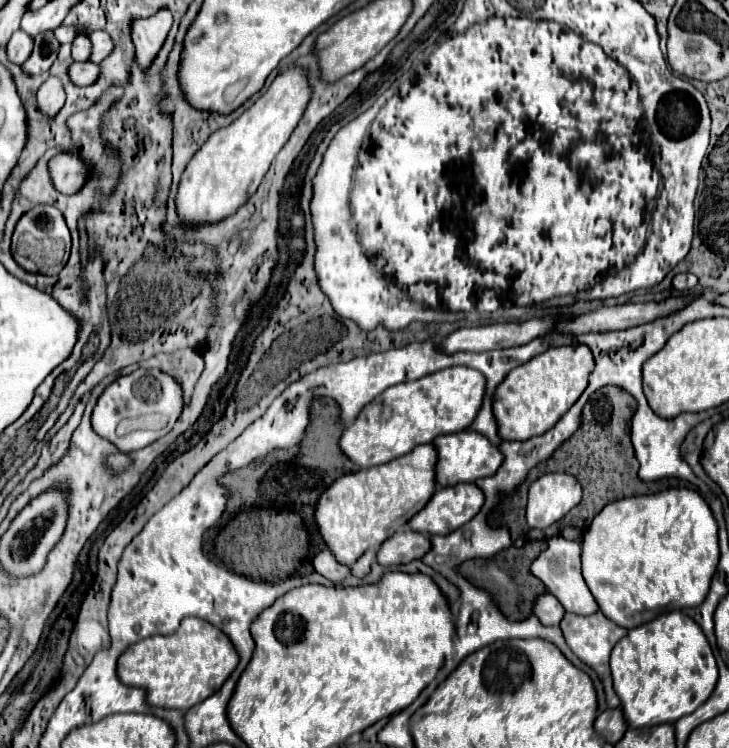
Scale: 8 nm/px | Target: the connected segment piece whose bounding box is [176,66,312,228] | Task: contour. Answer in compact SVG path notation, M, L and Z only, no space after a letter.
M292 66L280 72L268 92L264 92L242 116L238 116L230 126L214 132L202 144L186 166L176 196L178 214L184 218L188 228L202 222L224 220L224 216L236 212L236 208L240 208L240 204L256 192L272 160L284 148L304 116L310 98L312 86L308 84L308 70L302 66Z

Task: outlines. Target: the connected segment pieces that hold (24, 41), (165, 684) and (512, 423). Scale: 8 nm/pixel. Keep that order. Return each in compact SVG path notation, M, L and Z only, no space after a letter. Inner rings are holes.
M18 30L12 34L10 42L8 42L8 58L16 64L22 64L30 58L34 48L34 40L30 34L26 34L24 30Z
M184 618L180 628L170 636L150 636L148 640L132 644L132 648L128 648L124 656L120 656L118 660L118 676L128 686L146 688L148 692L146 700L150 706L188 710L204 702L214 692L218 692L222 684L230 678L230 674L236 670L238 662L240 662L240 654L236 652L232 640L220 628L204 622L202 618Z
M584 344L556 346L528 364L514 368L494 396L494 416L502 440L528 440L548 432L582 396L594 370L592 350Z

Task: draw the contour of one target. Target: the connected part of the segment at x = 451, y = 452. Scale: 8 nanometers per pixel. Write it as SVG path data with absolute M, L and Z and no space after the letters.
M474 430L456 432L452 436L438 436L434 444L436 450L440 450L440 464L436 470L436 480L440 480L440 486L456 486L460 482L474 482L478 478L494 476L504 462L500 448L494 446L484 434L478 434Z

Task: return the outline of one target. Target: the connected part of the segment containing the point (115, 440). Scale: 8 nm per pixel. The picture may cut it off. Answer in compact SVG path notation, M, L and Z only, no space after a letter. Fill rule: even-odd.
M140 368L124 378L118 378L114 380L106 390L104 394L98 398L96 402L96 408L94 408L94 414L92 414L92 428L98 432L98 436L110 440L112 444L116 444L120 448L120 452L124 454L130 454L130 452L136 452L140 448L146 448L150 446L152 442L156 442L158 438L166 436L172 426L176 424L176 420L180 418L184 410L184 390L182 390L182 384L178 380L174 380L170 374L158 370L158 368ZM148 414L162 414L168 418L166 426L160 428L160 430L134 430L134 432L126 432L126 434L120 434L118 432L118 422L122 418L140 418L140 416L148 416Z

